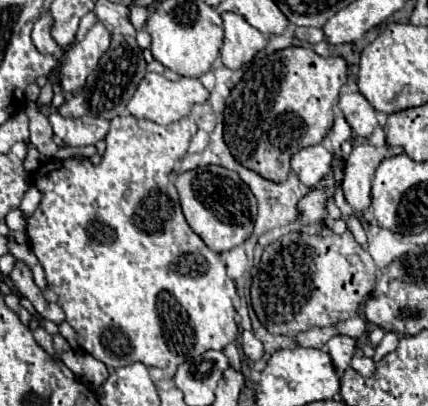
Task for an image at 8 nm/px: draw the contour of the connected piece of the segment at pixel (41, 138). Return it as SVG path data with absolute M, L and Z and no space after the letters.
M32 110L28 112L30 116L30 142L38 148L40 154L44 154L48 160L62 160L74 155L83 155L91 158L97 153L97 149L94 145L85 147L71 147L67 145L67 148L60 148L54 142L52 142L52 128L50 128L50 122L48 118L38 112L38 110Z

